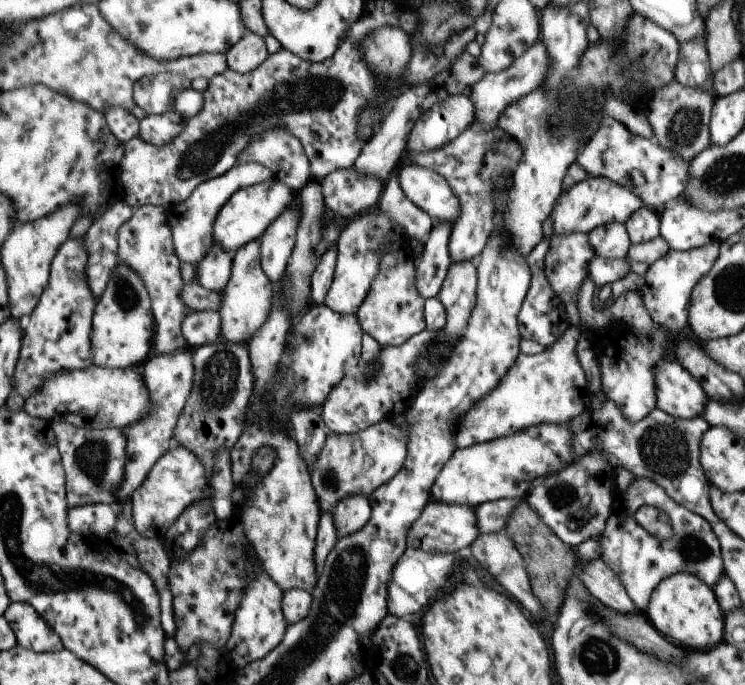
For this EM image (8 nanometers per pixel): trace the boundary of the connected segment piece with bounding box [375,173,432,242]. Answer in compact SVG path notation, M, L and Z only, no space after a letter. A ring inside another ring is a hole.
M395 173L386 180L375 206L397 224L397 230L407 240L415 238L417 242L423 242L431 230L429 214L425 214L401 192Z

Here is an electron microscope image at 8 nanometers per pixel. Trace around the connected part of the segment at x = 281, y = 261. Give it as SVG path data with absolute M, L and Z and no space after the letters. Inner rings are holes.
M287 207L259 238L258 259L261 270L269 282L277 284L283 277L287 260L293 250L297 224L299 224L298 209Z

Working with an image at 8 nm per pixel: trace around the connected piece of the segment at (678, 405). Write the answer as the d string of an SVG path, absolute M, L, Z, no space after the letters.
M673 357L663 358L653 368L655 409L679 419L701 416L707 395L700 384Z

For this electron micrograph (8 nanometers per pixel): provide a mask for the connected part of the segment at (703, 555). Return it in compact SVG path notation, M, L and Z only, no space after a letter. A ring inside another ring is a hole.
M634 478L625 490L620 492L615 490L609 516L599 535L599 546L601 546L599 558L619 579L637 612L645 610L655 586L671 574L687 572L697 576L711 588L724 575L718 540L707 521L703 520L701 515L671 500L665 490L649 478ZM640 506L659 508L662 514L669 518L671 536L667 540L657 540L649 536L635 522L634 514Z

